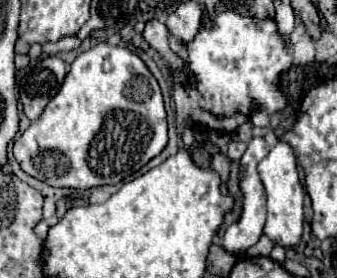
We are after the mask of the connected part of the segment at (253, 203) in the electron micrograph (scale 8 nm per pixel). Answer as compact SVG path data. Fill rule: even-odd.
M256 136L250 140L246 152L242 154L240 158L240 168L238 170L238 182L240 182L240 190L242 190L242 214L240 214L240 220L230 224L226 228L226 234L224 234L224 242L222 246L230 252L230 254L238 254L238 252L246 252L250 246L254 246L258 242L258 238L262 236L262 228L264 228L264 222L266 222L266 206L264 206L264 186L258 178L258 172L256 172L256 166L258 162L268 154L268 144L264 142L262 136Z

